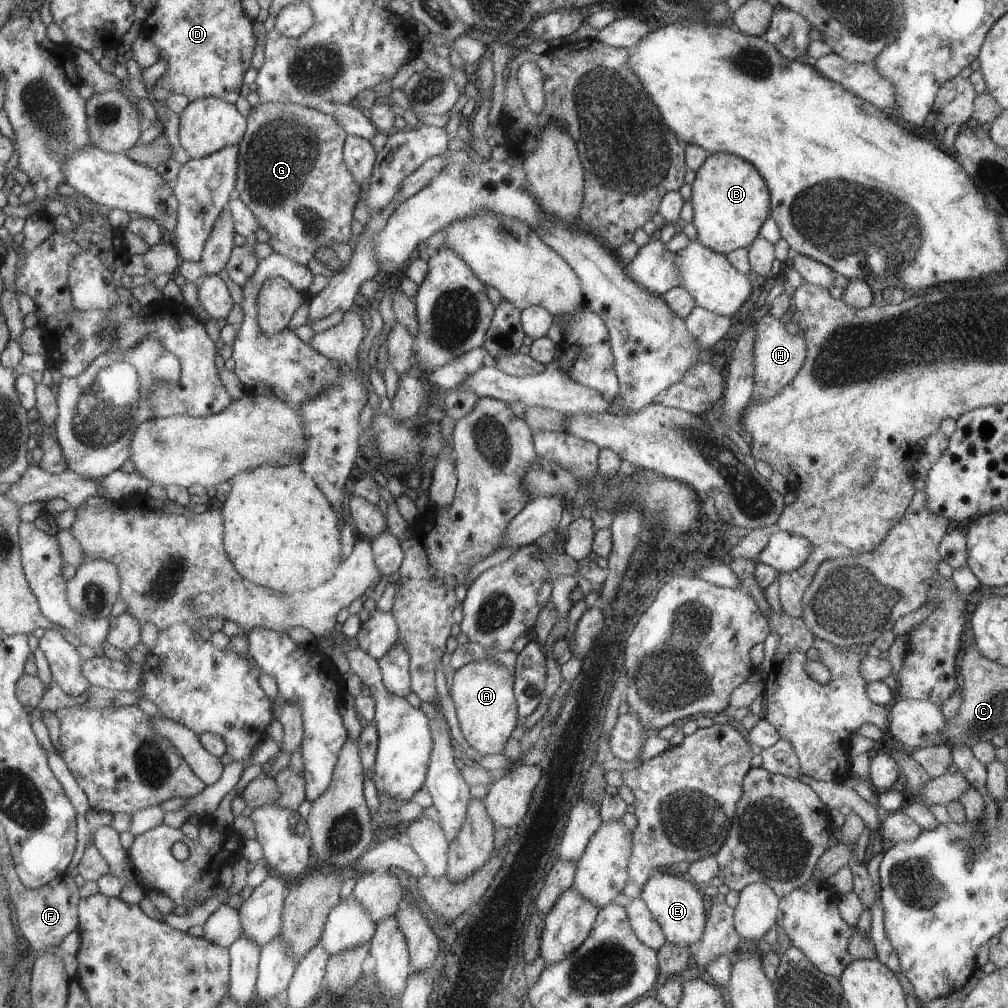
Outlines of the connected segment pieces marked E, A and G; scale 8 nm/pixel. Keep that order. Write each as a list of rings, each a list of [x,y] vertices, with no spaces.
[[[667,873],[652,874],[642,886],[640,899],[661,927],[667,943],[693,948],[699,942],[706,921],[705,908],[699,890],[682,876]]]
[[[487,659],[469,661],[454,670],[451,684],[450,697],[466,744],[480,755],[501,754],[517,720],[512,669]]]
[[[259,103],[251,108],[250,113],[246,117],[246,129],[237,144],[234,195],[238,196],[241,202],[253,213],[253,216],[257,219],[258,226],[268,232],[269,238],[266,242],[272,248],[273,253],[280,254],[282,257],[288,258],[297,264],[306,266],[307,261],[313,258],[314,251],[320,246],[329,247],[334,242],[348,243],[350,247],[353,246],[356,231],[351,226],[351,214],[359,198],[360,186],[357,181],[354,181],[354,176],[349,172],[342,157],[342,146],[346,136],[346,132],[338,125],[333,115],[323,114],[317,109],[289,103]]]

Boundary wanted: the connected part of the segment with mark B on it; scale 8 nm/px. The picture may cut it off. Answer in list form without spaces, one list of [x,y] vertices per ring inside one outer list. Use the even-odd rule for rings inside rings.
[[[711,153],[695,171],[690,187],[692,224],[696,228],[695,240],[713,250],[714,253],[726,255],[732,250],[747,248],[758,237],[761,225],[770,216],[770,196],[763,177],[750,162],[737,155]]]

